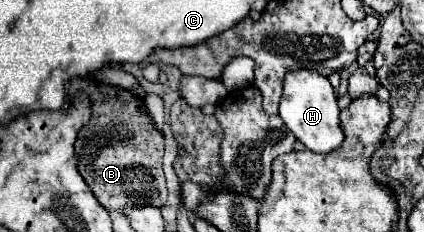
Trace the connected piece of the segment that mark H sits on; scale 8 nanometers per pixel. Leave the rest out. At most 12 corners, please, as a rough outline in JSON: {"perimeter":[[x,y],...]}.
{"perimeter":[[313,70],[285,74],[279,116],[313,152],[343,142],[335,90]]}

